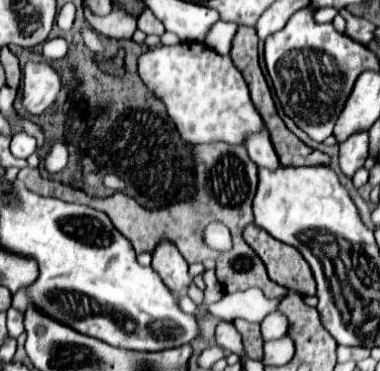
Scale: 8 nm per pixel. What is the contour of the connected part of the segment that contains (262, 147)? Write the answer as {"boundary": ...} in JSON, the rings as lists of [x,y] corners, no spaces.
{"boundary":[[[259,131],[257,135],[249,135],[249,139],[245,139],[245,149],[249,151],[249,157],[259,167],[273,169],[273,167],[279,165],[277,153],[275,153],[275,149],[271,145],[271,139],[269,139],[267,131]]]}

